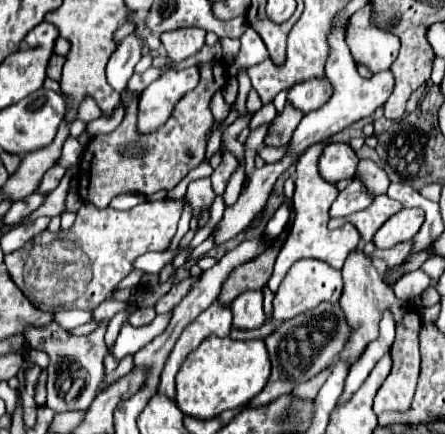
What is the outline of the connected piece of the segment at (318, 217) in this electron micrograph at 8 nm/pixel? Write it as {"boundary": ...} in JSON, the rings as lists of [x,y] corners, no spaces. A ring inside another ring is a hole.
{"boundary":[[[313,144],[309,150],[305,150],[297,162],[297,178],[295,178],[295,196],[293,196],[293,206],[295,206],[295,220],[291,226],[291,232],[277,256],[275,268],[273,268],[273,276],[267,282],[269,290],[275,294],[281,280],[285,278],[285,274],[289,272],[289,268],[293,266],[295,260],[301,258],[317,258],[317,260],[325,260],[327,264],[341,268],[347,260],[347,256],[351,252],[355,252],[359,248],[359,234],[357,228],[353,228],[351,224],[345,224],[343,228],[337,230],[329,230],[327,222],[329,222],[329,208],[333,204],[333,200],[337,198],[337,188],[329,182],[325,182],[319,172],[317,172],[317,158],[323,150],[323,144]]]}

